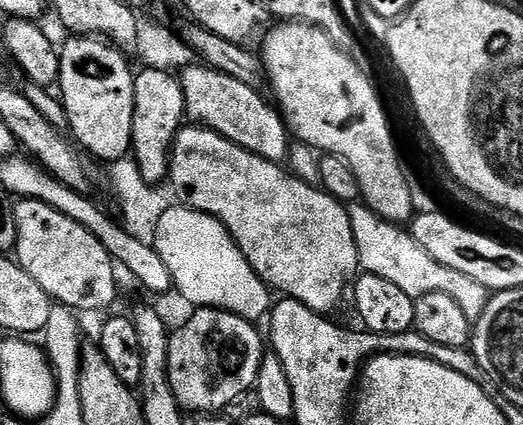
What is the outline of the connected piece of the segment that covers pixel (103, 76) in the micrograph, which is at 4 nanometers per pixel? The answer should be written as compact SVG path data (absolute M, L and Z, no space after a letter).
M72 36L59 49L59 99L64 101L67 131L85 153L105 162L127 157L132 151L134 126L134 68L115 44L95 36Z

